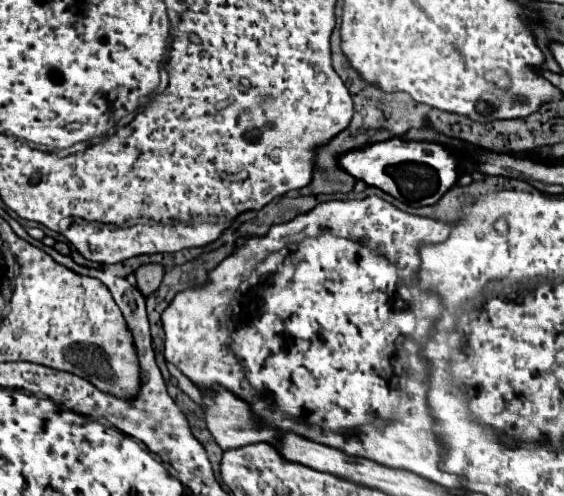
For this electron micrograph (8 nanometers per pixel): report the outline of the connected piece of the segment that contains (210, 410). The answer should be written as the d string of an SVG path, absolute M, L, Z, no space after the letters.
M218 387L216 399L204 397L206 427L222 449L236 449L250 443L272 443L276 433L272 427L258 425L252 417L250 405Z

